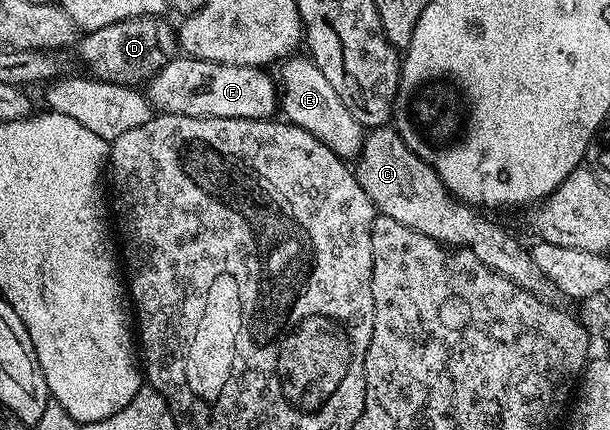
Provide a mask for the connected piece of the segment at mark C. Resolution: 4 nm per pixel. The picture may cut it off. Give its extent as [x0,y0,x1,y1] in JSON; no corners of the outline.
[353,128,552,298]

